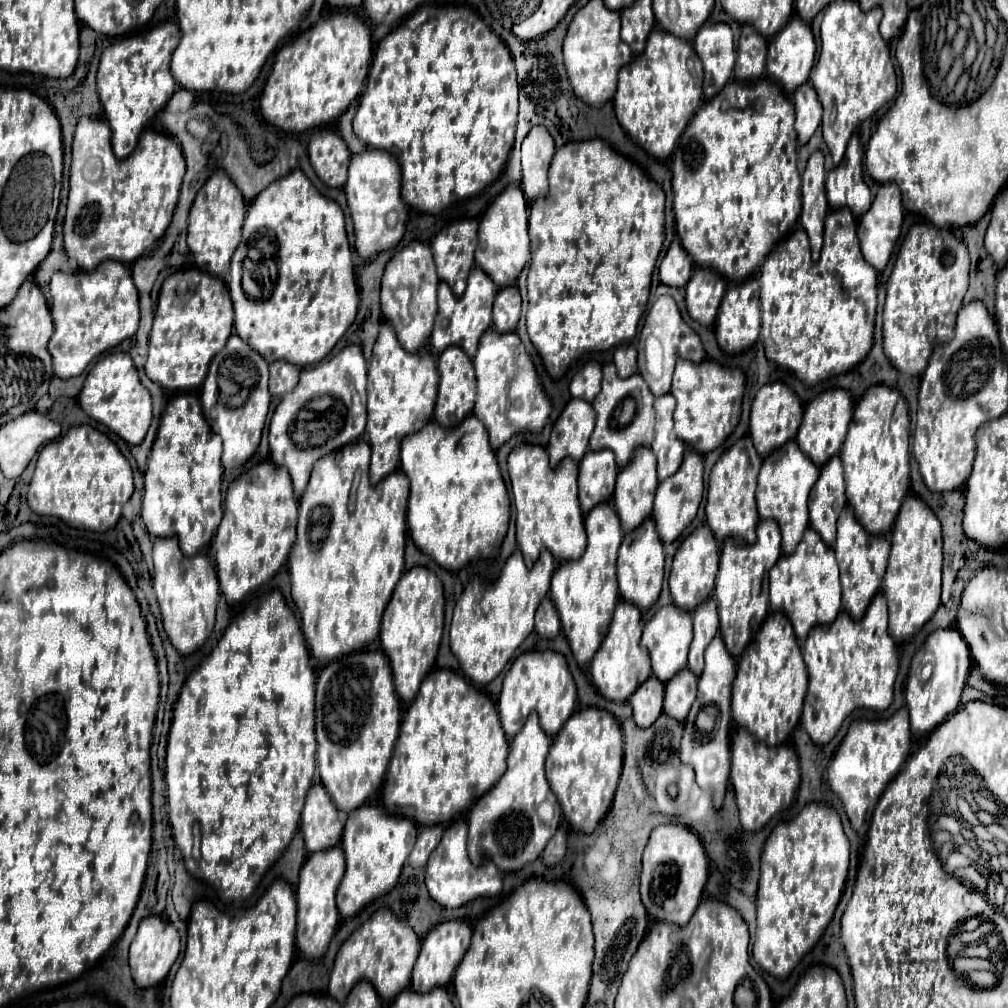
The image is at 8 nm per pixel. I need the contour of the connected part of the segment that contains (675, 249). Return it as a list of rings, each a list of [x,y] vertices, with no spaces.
[[[672,241],[666,257],[660,263],[660,281],[674,287],[682,287],[688,283],[692,269],[694,261],[690,259],[690,255],[682,251],[682,245],[678,241]]]

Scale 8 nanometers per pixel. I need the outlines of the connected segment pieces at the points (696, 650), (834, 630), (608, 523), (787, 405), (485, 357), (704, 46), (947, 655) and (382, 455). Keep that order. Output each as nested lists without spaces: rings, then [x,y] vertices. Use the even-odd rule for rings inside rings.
[[[714,597],[706,599],[706,603],[700,603],[692,613],[692,619],[694,619],[694,637],[688,653],[688,669],[700,675],[704,669],[704,651],[714,639],[714,635],[718,635],[720,627],[718,605],[714,603]]]
[[[880,593],[874,595],[870,607],[866,609],[864,617],[860,621],[854,621],[846,611],[840,611],[834,623],[830,625],[818,625],[814,627],[806,641],[804,641],[804,663],[808,667],[808,693],[804,699],[804,711],[802,711],[802,725],[808,731],[810,739],[818,745],[826,745],[840,729],[842,721],[860,707],[884,711],[892,703],[892,687],[899,669],[899,648],[894,639],[890,639],[888,627],[888,611],[886,611],[886,597]]]
[[[600,503],[586,515],[588,547],[586,553],[576,561],[566,561],[554,571],[552,595],[550,599],[558,607],[562,621],[562,631],[570,641],[572,653],[580,667],[586,667],[594,653],[598,651],[602,639],[606,637],[606,627],[610,625],[610,615],[620,599],[616,581],[616,553],[622,541],[620,519],[610,503]]]
[[[774,381],[760,387],[760,391],[752,401],[752,411],[750,411],[750,437],[754,441],[756,451],[764,457],[782,443],[786,443],[788,439],[794,439],[800,421],[802,421],[802,401],[786,383]]]
[[[496,329],[486,331],[486,335],[482,335],[482,343],[478,343],[474,369],[478,381],[474,415],[486,425],[492,449],[498,449],[514,433],[520,431],[538,433],[544,429],[552,405],[542,387],[536,365],[516,331],[510,333],[498,333]]]
[[[706,21],[694,37],[694,49],[704,65],[704,97],[710,99],[732,79],[736,53],[730,27]]]
[[[954,627],[936,629],[934,633],[928,635],[924,645],[912,657],[912,665],[910,665],[910,673],[908,673],[908,683],[906,683],[906,705],[908,705],[908,711],[910,711],[912,733],[928,735],[948,715],[952,715],[958,709],[962,689],[964,689],[966,679],[970,675],[970,665],[972,665],[970,663],[970,651],[968,651],[966,641],[958,633],[958,629],[954,629]],[[924,659],[932,659],[932,675],[926,681],[920,679],[920,671],[922,671]]]
[[[386,319],[380,325],[378,339],[374,343],[372,359],[368,363],[368,423],[364,437],[368,439],[368,445],[372,449],[372,461],[370,461],[370,481],[378,483],[382,477],[398,469],[400,463],[400,443],[408,433],[414,433],[422,429],[430,419],[434,411],[434,399],[438,391],[438,367],[434,361],[432,351],[426,351],[426,355],[410,355],[394,335],[394,327],[386,323]]]

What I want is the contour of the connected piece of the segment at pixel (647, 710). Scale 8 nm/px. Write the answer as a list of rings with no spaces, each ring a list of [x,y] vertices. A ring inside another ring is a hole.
[[[650,675],[630,695],[630,705],[634,709],[634,721],[640,727],[650,727],[662,713],[662,699],[664,699],[664,683],[660,679],[654,679],[654,675]]]

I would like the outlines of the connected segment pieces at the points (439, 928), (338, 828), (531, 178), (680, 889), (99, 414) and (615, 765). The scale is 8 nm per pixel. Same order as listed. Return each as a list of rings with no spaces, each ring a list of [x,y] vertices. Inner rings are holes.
[[[460,919],[444,921],[444,923],[438,923],[434,929],[430,929],[422,941],[420,955],[418,955],[418,961],[416,961],[414,971],[412,971],[412,985],[410,987],[418,993],[424,993],[424,991],[430,991],[434,987],[446,985],[452,979],[464,953],[468,951],[470,939],[472,939],[472,929],[468,923],[464,923]]]
[[[314,781],[308,795],[306,805],[300,817],[300,831],[306,841],[306,849],[310,853],[336,847],[342,837],[342,823],[338,821],[338,809],[334,807],[330,795],[322,783]]]
[[[532,127],[522,141],[522,191],[532,201],[548,191],[546,173],[556,153],[556,143],[546,127]]]
[[[658,825],[644,849],[640,895],[650,917],[674,925],[686,925],[702,899],[708,877],[708,857],[696,833],[684,825]]]
[[[112,353],[96,363],[84,381],[84,389],[78,395],[80,407],[98,423],[104,423],[108,429],[118,433],[130,445],[140,445],[148,433],[152,421],[152,397],[150,391],[140,383],[138,369],[130,353]]]
[[[578,709],[552,739],[546,757],[546,779],[572,829],[590,833],[606,815],[620,779],[622,759],[622,729],[606,709]]]

